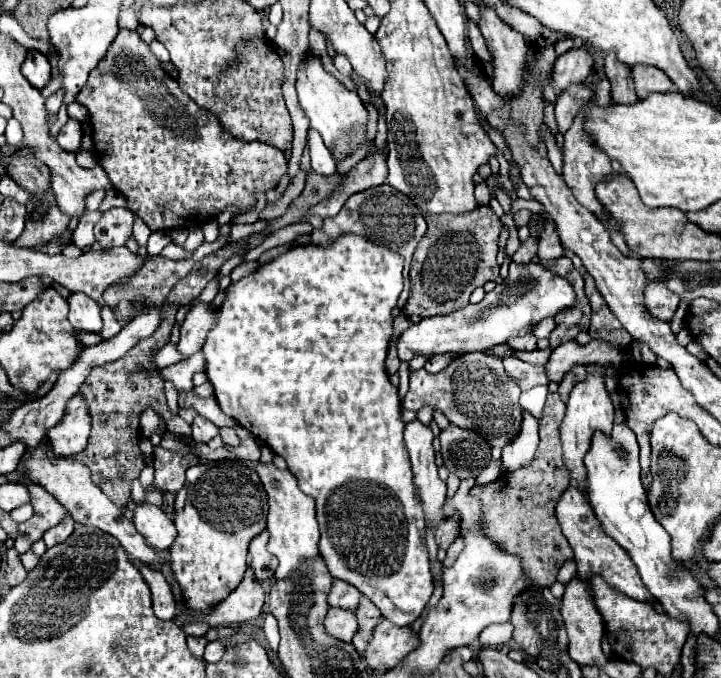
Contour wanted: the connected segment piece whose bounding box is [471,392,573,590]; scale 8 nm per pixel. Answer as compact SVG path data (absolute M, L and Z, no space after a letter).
M549 392L545 412L541 418L541 432L539 432L541 442L535 460L517 472L501 474L501 478L491 484L471 488L471 494L481 500L481 532L489 534L489 540L499 544L503 552L517 556L521 560L525 576L539 590L549 588L555 582L557 576L555 562L563 564L567 558L573 558L571 546L565 540L561 526L555 518L555 500L565 488L569 488L571 482L569 470L563 464L563 450L559 436L563 416L565 416L565 402L561 402L557 392Z

